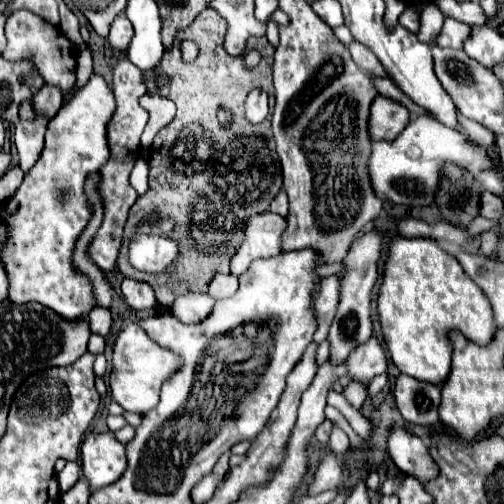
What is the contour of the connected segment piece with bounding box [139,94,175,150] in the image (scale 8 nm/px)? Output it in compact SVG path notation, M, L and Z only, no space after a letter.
M143 94L139 98L139 104L149 112L149 122L141 136L141 148L147 150L155 134L175 118L175 104L169 98L163 98L159 94Z

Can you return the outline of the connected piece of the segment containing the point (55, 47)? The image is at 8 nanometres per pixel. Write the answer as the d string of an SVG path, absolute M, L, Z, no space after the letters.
M17 10L9 16L7 26L7 48L5 48L5 58L7 60L21 60L21 58L29 58L35 68L41 72L41 76L45 78L47 84L55 84L63 90L63 94L67 94L73 84L75 84L75 66L77 66L77 48L51 24L47 24L45 20L41 20L39 16L35 16L29 10Z

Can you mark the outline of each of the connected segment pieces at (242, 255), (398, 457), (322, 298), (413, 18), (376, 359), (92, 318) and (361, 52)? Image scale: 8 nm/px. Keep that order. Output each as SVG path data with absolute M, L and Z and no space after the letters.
M271 212L255 216L255 220L251 220L251 224L247 226L247 236L243 246L237 250L235 258L231 260L231 274L241 276L253 260L279 254L281 236L285 228L287 220L283 216L275 216Z
M391 428L387 450L389 450L395 466L403 474L415 476L421 484L439 476L439 468L433 462L427 444L421 438L409 434L407 430Z
M327 276L321 280L321 290L315 296L315 308L319 316L319 330L315 332L313 340L319 344L327 338L327 332L335 320L337 306L339 306L339 290L341 290L341 280L339 276Z
M407 6L405 8L405 12L399 16L399 22L403 22L405 24L405 28L409 30L409 32L419 32L419 12L413 8L413 6Z
M371 336L365 344L359 344L347 358L349 374L355 382L369 384L377 374L383 374L387 370L387 356L381 346L381 342Z
M97 308L95 312L91 312L89 316L87 316L87 324L89 324L89 330L93 332L93 334L99 334L99 336L107 336L109 334L109 330L111 330L111 324L113 324L113 320L111 320L111 312L107 310L107 308Z
M353 40L353 42L349 44L349 52L351 52L355 64L357 64L363 72L371 72L371 74L375 74L375 76L387 76L387 74L383 72L383 66L379 64L377 56L375 56L367 46L363 46L361 42Z

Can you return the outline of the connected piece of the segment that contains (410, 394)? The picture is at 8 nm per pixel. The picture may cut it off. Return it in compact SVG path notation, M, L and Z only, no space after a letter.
M401 374L395 384L395 398L399 412L407 422L419 426L433 426L439 422L437 408L441 402L441 388L431 388L431 384Z

